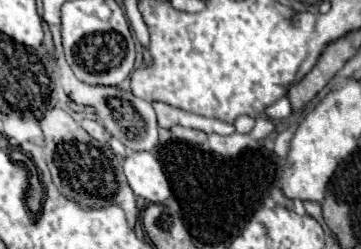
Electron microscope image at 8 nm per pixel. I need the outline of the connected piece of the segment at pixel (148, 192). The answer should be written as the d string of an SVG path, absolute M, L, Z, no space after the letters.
M132 153L124 159L124 175L130 189L148 203L162 203L170 197L170 185L162 165L150 153Z

